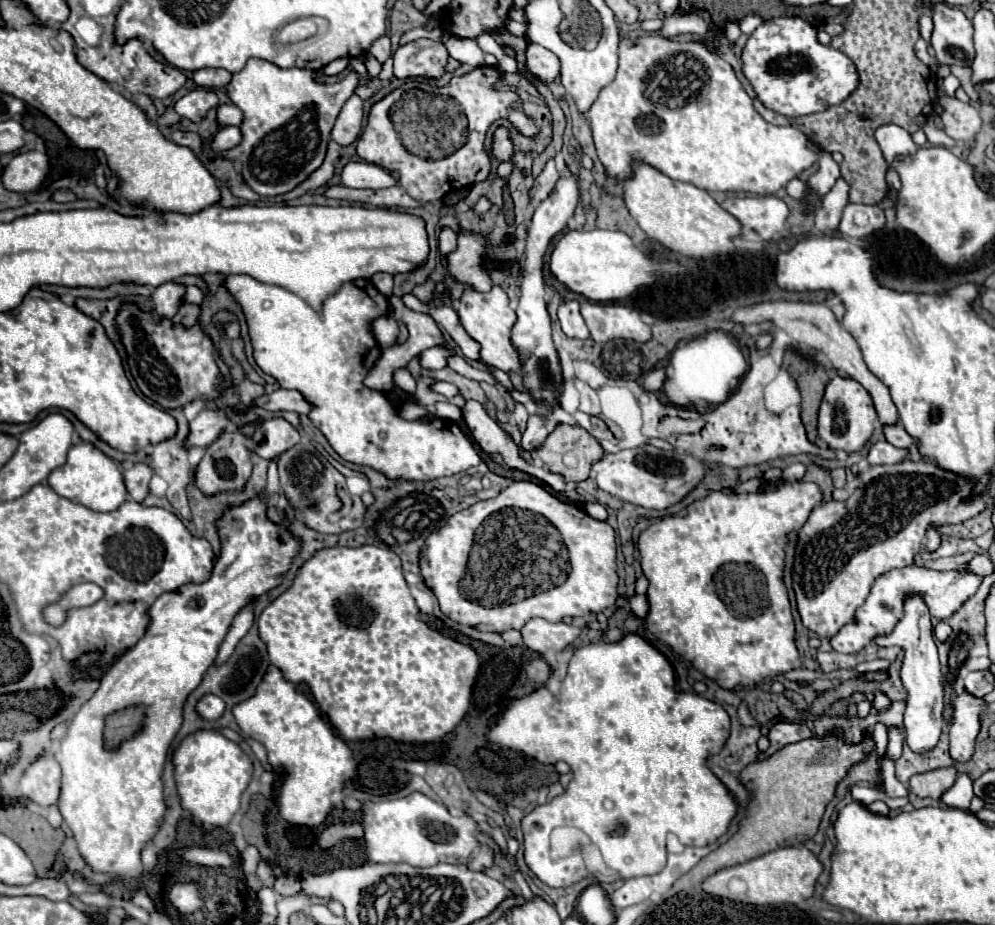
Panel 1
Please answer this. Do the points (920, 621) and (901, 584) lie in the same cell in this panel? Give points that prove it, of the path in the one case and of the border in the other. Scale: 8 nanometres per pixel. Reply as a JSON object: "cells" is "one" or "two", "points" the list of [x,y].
{"cells":"two","points":[[873,642],[875,638],[888,636],[894,630],[896,623],[902,618],[904,599],[907,594],[922,594],[931,616]]}

